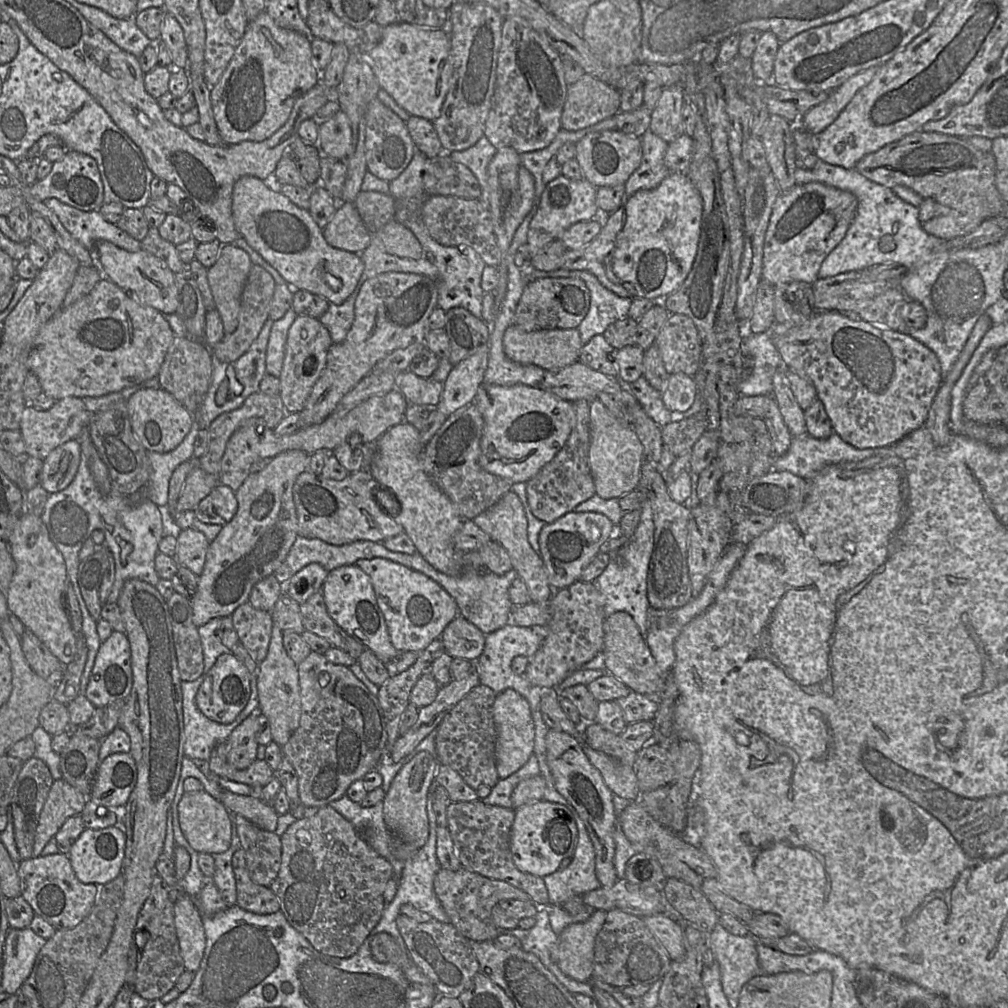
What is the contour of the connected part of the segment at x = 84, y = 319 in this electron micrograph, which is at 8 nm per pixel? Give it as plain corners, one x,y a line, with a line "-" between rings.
103,276
88,294
70,306
61,308
41,327
30,351
27,366
37,376
42,391
56,401
65,397
100,397
158,376
174,336
161,312
142,305

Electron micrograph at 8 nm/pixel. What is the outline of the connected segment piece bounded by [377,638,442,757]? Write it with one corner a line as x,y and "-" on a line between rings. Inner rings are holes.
440,638
422,650
416,661
405,671
392,672
379,687
377,698
387,722
388,740
383,757
389,757
396,740
400,737
399,725
402,714
410,703
410,693
419,677
430,670
433,661
442,652

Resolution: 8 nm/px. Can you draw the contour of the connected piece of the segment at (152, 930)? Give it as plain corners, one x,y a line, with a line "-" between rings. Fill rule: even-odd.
169,889
169,900
165,908
147,923
148,940
138,959
135,973
133,973
134,992
149,1001
161,999
175,987
178,978
185,971
174,924
173,894
175,892

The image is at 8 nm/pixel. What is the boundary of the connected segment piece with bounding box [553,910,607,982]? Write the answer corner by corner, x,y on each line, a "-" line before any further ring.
594,910
586,921
570,924
557,936
553,961
568,977
578,982
590,982
595,938
606,915
606,911

